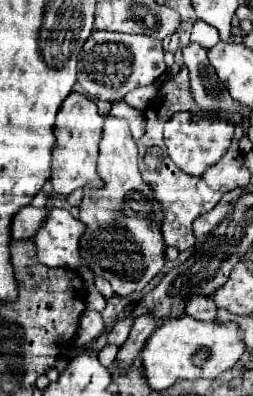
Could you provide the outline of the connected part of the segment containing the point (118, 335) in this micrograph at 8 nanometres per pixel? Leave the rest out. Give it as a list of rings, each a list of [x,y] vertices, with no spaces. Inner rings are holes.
[[[129,316],[121,318],[121,322],[117,322],[117,324],[113,326],[113,330],[107,334],[107,342],[113,344],[113,346],[117,346],[117,348],[121,348],[121,346],[125,344],[127,336],[129,336],[131,324],[133,324],[133,320],[129,320]]]

